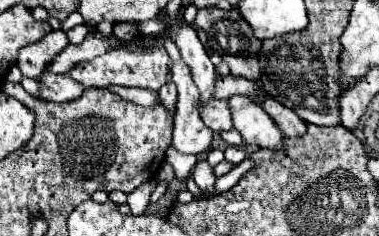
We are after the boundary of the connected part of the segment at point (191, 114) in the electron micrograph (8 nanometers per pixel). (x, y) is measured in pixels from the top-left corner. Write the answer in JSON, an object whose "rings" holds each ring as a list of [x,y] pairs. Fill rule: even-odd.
{"rings":[[[180,60],[172,66],[172,82],[178,88],[178,104],[174,116],[174,136],[172,146],[182,154],[202,154],[210,148],[212,130],[208,130],[198,116],[200,90],[190,76],[188,66]]]}

